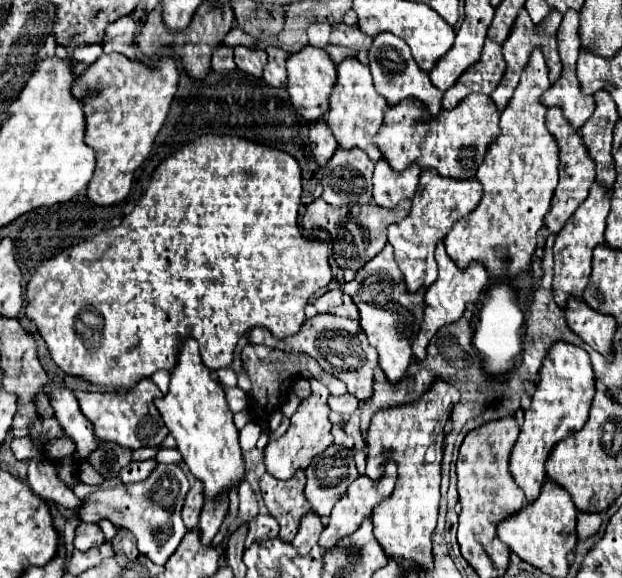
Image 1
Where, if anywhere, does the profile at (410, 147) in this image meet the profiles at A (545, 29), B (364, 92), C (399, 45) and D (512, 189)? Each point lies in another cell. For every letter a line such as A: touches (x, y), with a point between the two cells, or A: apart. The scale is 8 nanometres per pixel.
A: touches (495, 104)
B: touches (379, 131)
C: touches (420, 101)
D: touches (488, 143)

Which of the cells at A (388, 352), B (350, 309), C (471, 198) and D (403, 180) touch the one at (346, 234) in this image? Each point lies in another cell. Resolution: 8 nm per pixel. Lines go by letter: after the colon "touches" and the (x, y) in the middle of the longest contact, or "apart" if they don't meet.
A: touches (372, 258)
B: apart
C: touches (398, 220)
D: touches (392, 206)

